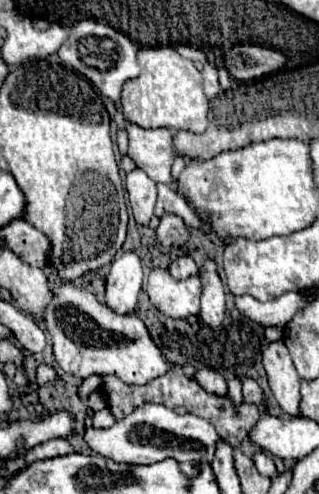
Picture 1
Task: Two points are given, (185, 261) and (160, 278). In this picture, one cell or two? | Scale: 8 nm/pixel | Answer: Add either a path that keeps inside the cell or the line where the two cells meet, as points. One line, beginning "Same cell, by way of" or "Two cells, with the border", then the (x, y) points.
Two cells, with the border (168, 267), (171, 276), (173, 276), (173, 278), (176, 278), (177, 280), (184, 280), (185, 278), (190, 278), (191, 276), (198, 275)

